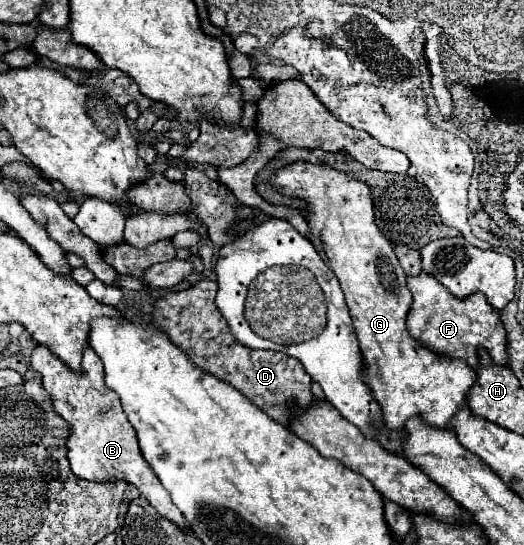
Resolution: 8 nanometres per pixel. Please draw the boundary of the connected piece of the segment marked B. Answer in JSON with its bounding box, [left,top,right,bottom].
[30,345,184,529]

